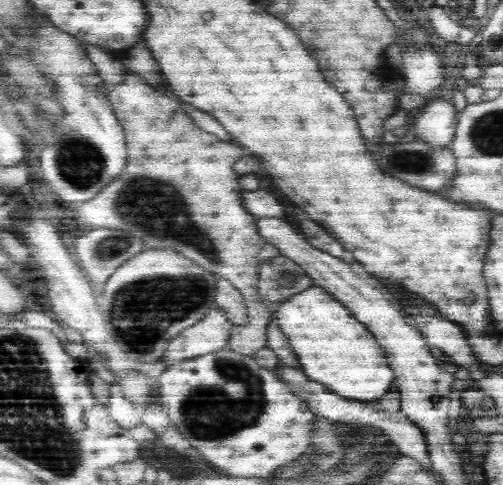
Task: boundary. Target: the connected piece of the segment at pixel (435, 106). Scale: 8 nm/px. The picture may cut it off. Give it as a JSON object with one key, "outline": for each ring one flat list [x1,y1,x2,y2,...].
{"outline":[[435,96,428,97,425,109,415,118,413,129,420,141,432,145,452,143,457,123,452,103]]}

